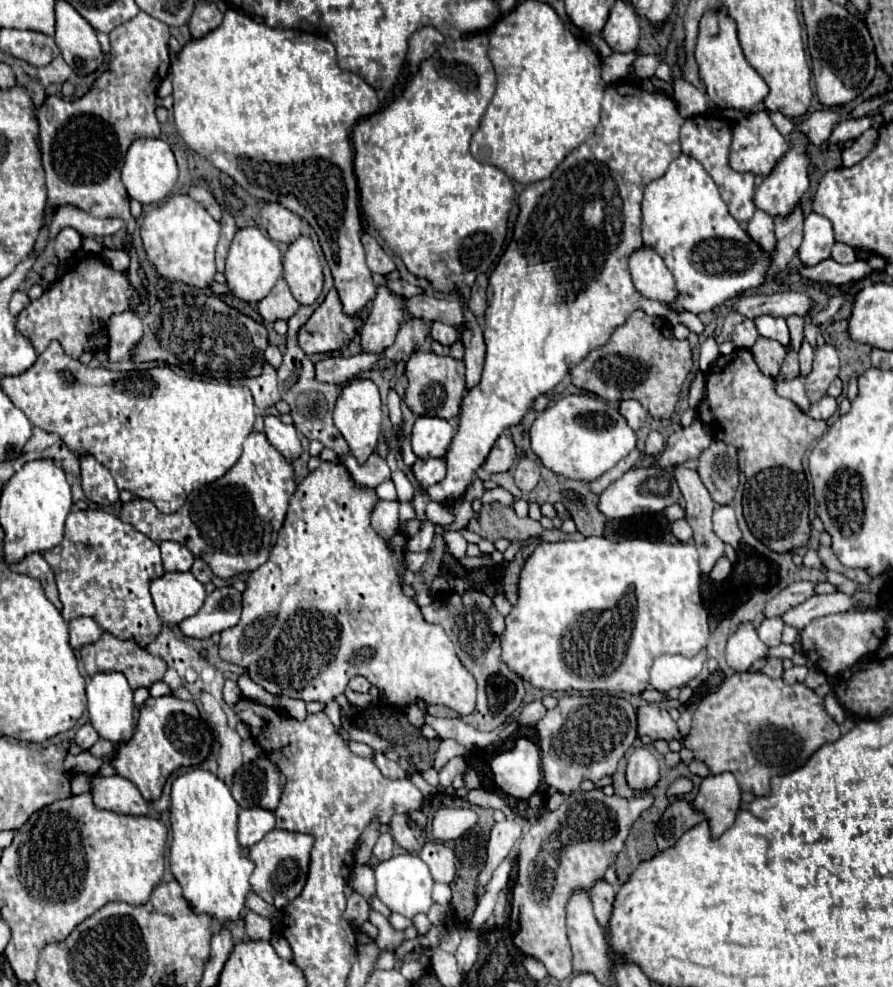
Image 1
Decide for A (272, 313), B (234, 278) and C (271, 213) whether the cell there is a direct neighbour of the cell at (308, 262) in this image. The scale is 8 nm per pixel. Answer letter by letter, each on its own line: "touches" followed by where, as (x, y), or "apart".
A: touches (290, 291)
B: touches (282, 263)
C: touches (295, 240)

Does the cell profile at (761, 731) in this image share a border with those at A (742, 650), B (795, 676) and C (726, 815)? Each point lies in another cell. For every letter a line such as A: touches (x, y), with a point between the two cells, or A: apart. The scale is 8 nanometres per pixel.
A: touches (742, 671)
B: touches (791, 683)
C: touches (732, 774)

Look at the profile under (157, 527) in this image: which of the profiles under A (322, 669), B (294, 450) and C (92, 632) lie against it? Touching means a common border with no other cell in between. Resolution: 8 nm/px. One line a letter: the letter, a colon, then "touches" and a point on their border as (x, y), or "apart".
A: touches (265, 562)
B: touches (276, 449)
C: apart

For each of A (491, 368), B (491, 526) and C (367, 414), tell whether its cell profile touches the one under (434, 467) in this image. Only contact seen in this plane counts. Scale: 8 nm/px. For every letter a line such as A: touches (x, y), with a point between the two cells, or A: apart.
A: touches (444, 475)
B: apart
C: apart

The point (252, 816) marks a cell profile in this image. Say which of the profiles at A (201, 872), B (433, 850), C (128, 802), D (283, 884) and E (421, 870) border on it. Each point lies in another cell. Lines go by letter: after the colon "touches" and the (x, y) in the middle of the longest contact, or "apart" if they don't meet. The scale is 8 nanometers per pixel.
A: touches (237, 829)
B: apart
C: apart
D: touches (262, 837)
E: apart

